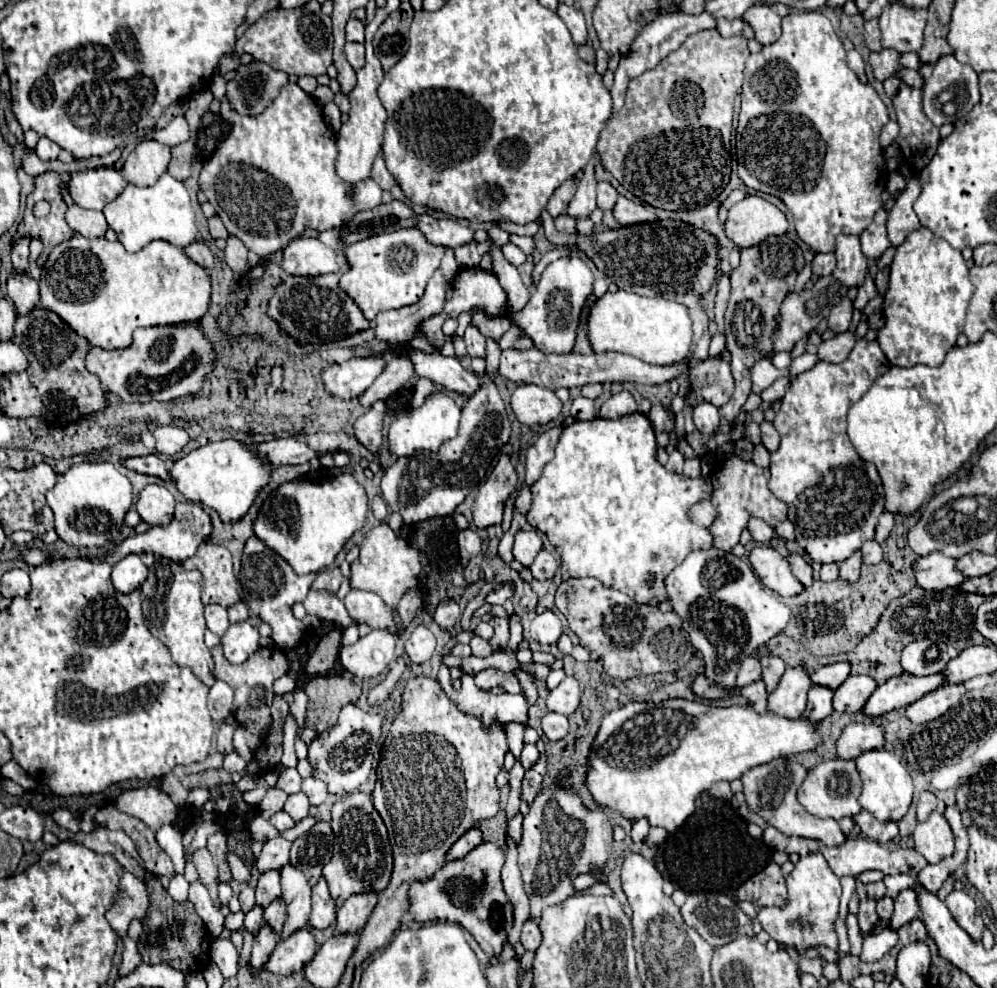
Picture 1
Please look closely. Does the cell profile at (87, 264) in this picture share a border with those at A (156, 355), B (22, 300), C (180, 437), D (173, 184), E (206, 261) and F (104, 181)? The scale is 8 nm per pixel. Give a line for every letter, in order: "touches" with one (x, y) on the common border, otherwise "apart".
A: touches (141, 327)
B: touches (39, 292)
C: apart
D: touches (148, 243)
E: touches (193, 261)
F: apart

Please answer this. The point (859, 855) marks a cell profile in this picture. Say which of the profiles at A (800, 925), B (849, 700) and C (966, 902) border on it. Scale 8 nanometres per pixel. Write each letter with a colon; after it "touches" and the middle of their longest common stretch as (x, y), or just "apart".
A: touches (835, 873)
B: apart
C: apart

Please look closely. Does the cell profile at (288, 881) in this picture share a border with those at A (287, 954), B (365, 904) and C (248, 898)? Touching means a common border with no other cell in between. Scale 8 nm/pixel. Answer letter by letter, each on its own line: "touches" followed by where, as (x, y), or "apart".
A: touches (292, 934)
B: apart
C: apart

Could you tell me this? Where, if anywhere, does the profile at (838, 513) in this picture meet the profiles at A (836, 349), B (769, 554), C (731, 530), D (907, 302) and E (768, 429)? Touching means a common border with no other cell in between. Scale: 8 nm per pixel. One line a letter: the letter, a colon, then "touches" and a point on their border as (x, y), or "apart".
A: touches (841, 361)
B: apart
C: touches (775, 495)
D: touches (882, 350)
E: touches (778, 435)

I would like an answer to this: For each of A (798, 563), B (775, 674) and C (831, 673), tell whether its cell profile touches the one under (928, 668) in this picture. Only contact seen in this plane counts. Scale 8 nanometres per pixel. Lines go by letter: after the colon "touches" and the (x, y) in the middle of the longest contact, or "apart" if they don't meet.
A: apart
B: apart
C: apart

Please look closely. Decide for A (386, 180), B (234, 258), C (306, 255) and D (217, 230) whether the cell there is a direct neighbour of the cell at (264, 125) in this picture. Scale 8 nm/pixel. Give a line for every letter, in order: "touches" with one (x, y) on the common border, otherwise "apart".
A: touches (376, 183)
B: touches (240, 241)
C: touches (288, 243)
D: touches (223, 224)

